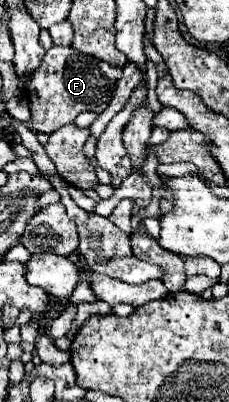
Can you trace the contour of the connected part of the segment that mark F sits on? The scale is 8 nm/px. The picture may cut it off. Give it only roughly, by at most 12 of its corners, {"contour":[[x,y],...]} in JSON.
{"contour":[[48,49],[24,93],[32,131],[102,113],[120,67]]}

